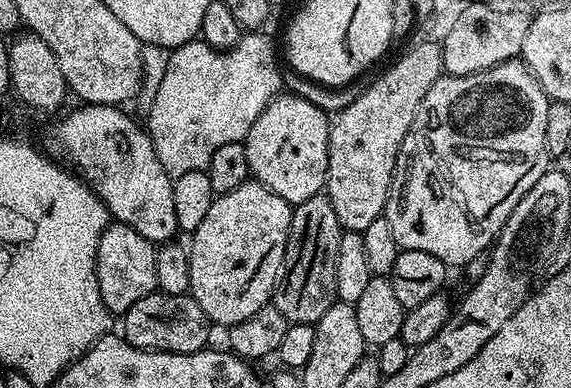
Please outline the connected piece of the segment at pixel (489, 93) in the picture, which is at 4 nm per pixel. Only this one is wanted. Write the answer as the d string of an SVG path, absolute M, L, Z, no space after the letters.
M521 60L501 62L472 76L452 76L443 73L442 77L436 80L436 84L432 84L432 88L428 88L428 92L423 96L420 108L410 125L410 131L404 136L404 144L396 156L396 168L388 192L384 217L388 220L392 228L392 236L396 236L399 247L404 250L428 252L441 260L447 268L466 266L473 258L480 257L482 253L483 257L488 248L493 247L494 239L502 231L502 225L508 220L516 204L520 204L528 188L532 188L532 184L536 184L536 180L540 180L540 176L544 176L547 170L551 169L552 159L544 144L544 127L548 120L550 103L551 99L546 97L544 88L535 80L534 73Z

